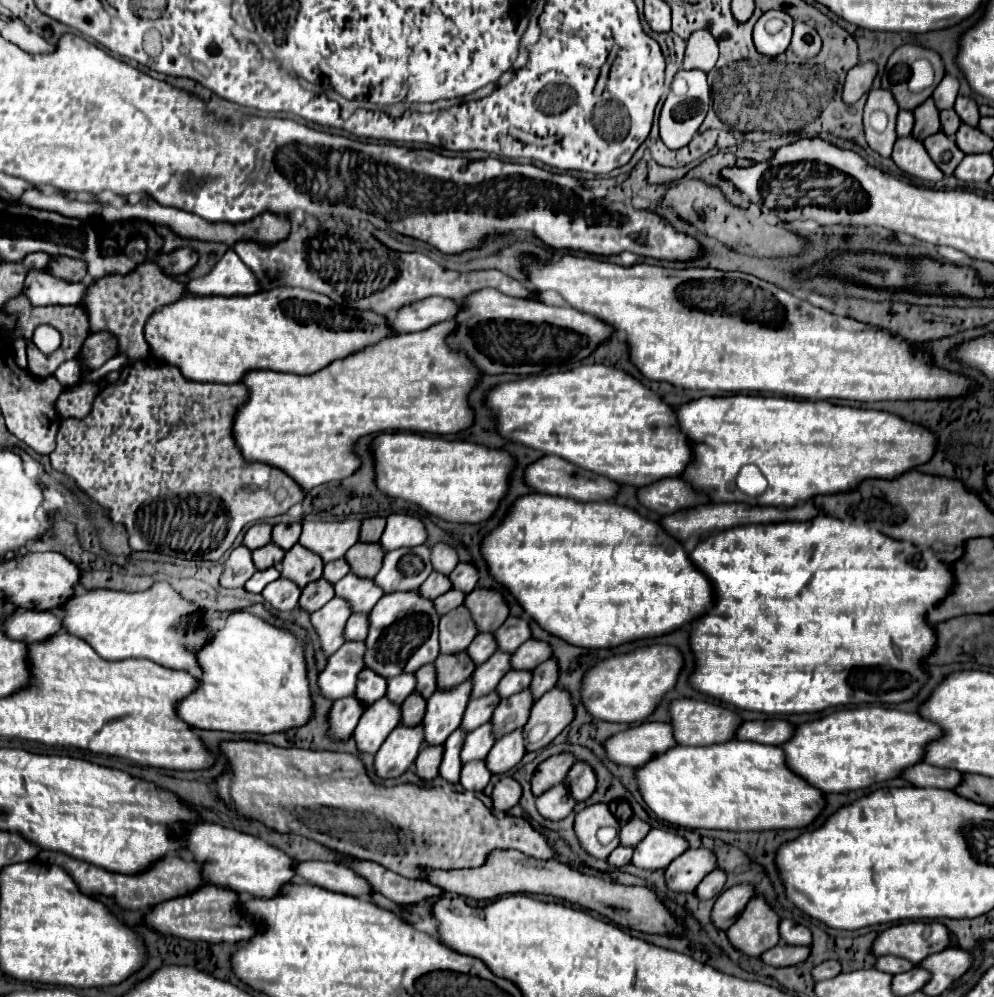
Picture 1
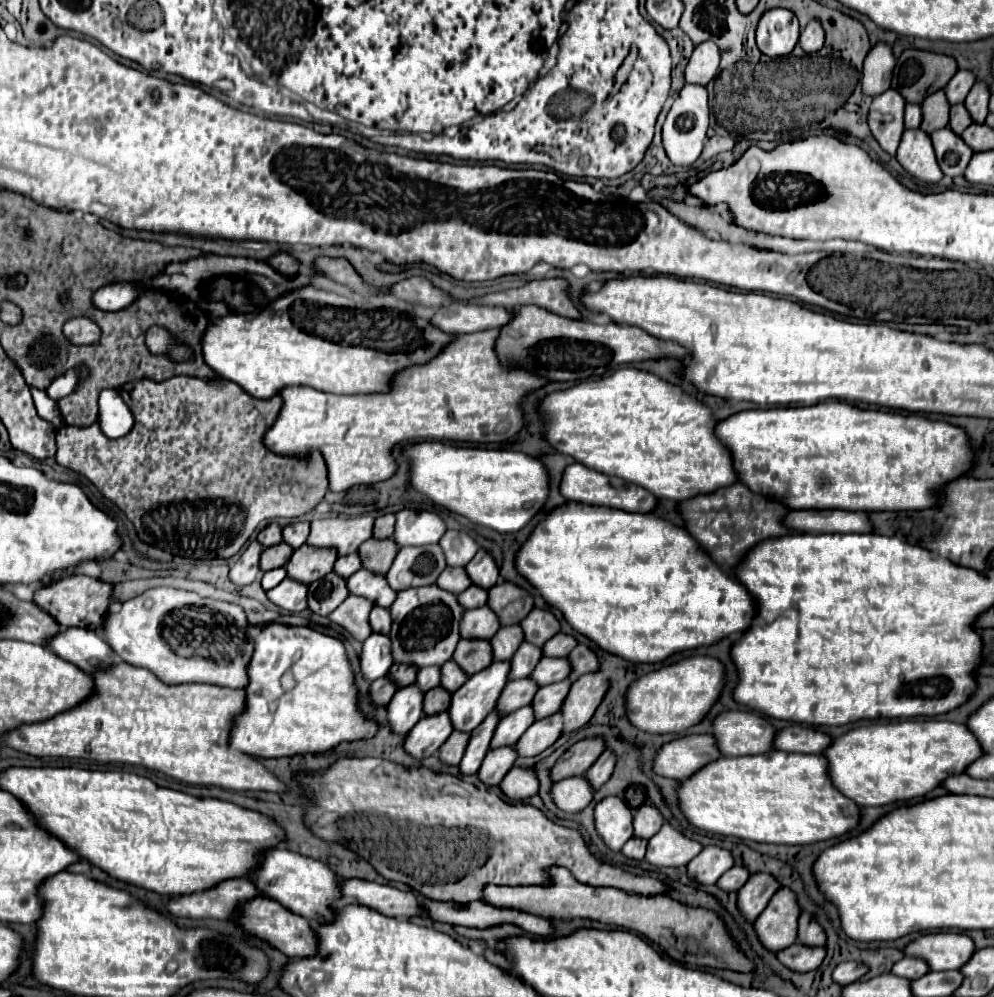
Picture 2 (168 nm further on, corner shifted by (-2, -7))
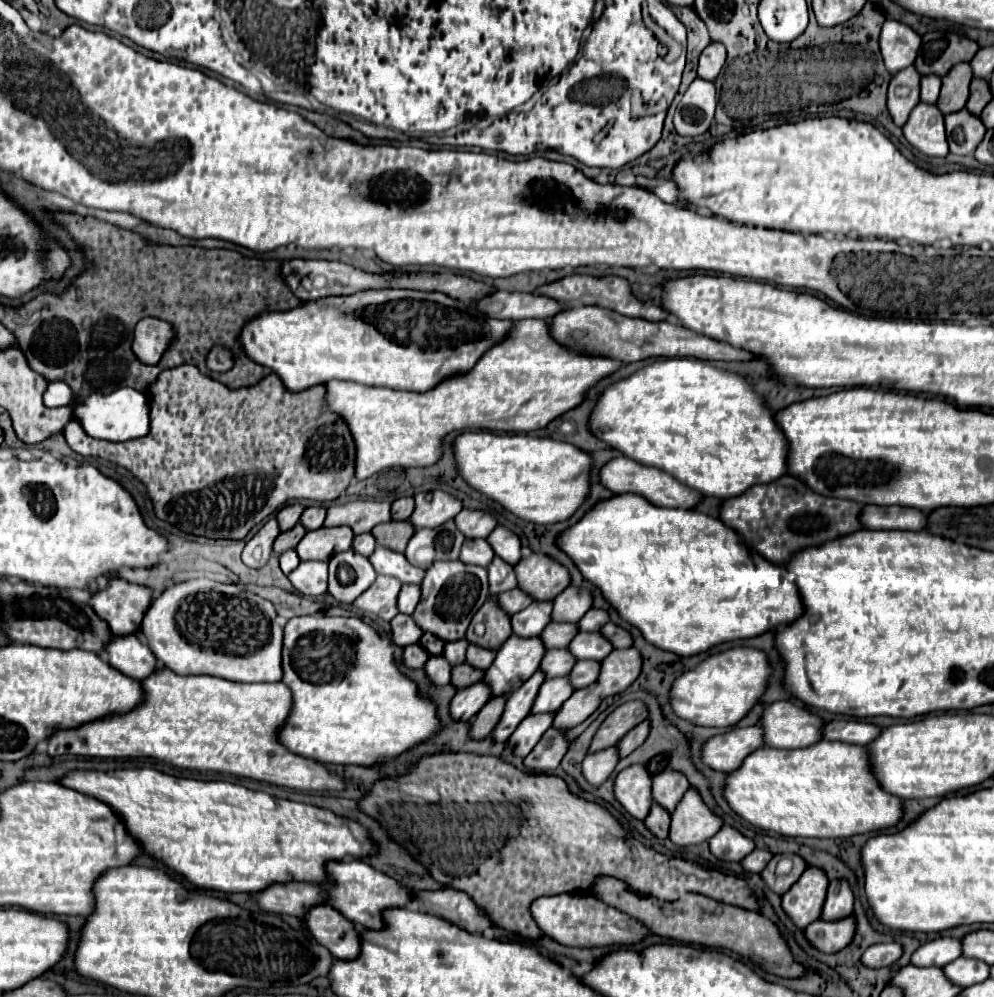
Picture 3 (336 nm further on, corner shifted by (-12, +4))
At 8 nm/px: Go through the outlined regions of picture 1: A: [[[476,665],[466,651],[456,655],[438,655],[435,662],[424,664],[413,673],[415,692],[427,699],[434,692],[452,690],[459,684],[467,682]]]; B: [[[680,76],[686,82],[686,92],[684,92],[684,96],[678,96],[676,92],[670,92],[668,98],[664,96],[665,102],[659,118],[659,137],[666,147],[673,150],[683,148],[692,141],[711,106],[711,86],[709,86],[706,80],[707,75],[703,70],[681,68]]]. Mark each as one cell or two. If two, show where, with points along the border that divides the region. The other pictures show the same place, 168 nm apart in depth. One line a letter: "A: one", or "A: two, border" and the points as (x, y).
A: two, border (433, 663), (435, 677), (437, 690)
B: one

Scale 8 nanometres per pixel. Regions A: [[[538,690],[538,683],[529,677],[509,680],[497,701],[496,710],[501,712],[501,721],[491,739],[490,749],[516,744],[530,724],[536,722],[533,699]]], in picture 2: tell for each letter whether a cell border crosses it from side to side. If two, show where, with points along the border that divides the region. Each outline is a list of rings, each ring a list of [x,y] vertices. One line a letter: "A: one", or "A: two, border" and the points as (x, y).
A: two, border (532, 704), (519, 706), (515, 710), (501, 716)

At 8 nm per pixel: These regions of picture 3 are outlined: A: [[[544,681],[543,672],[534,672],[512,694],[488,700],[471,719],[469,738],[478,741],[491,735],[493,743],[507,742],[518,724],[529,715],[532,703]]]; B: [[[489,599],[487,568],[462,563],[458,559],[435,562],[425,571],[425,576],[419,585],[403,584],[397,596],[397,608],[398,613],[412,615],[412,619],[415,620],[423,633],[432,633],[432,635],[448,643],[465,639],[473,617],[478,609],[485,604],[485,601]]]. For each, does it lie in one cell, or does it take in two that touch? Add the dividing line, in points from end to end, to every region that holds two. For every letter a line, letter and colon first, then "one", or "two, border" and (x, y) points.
A: two, border (507, 696), (503, 710), (491, 730), (491, 734)
B: two, border (420, 585), (419, 600), (414, 611), (410, 614)

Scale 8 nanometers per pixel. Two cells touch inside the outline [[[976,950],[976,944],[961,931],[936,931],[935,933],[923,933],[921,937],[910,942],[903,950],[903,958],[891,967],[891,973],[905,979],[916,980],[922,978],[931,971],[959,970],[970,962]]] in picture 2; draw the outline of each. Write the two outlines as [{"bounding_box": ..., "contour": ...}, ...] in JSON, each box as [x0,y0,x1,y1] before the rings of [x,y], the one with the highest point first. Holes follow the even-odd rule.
[{"bounding_box":[903,931,976,971],"contour":[[[961,931],[923,933],[903,950],[904,955],[919,956],[926,960],[931,971],[959,970],[970,962],[976,944]]]},{"bounding_box":[891,955,931,980],"contour":[[[904,955],[896,964],[891,967],[891,973],[905,979],[916,980],[922,978],[931,969],[929,964],[919,956]]]}]

